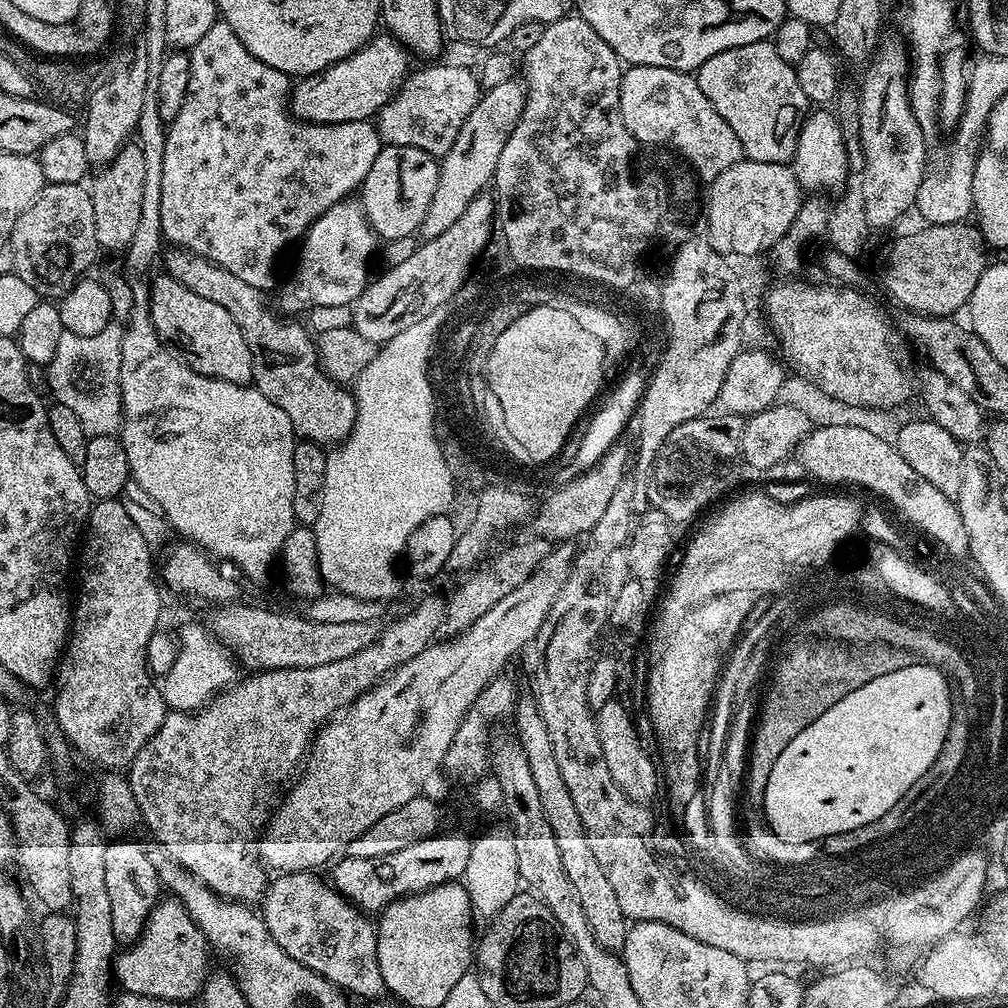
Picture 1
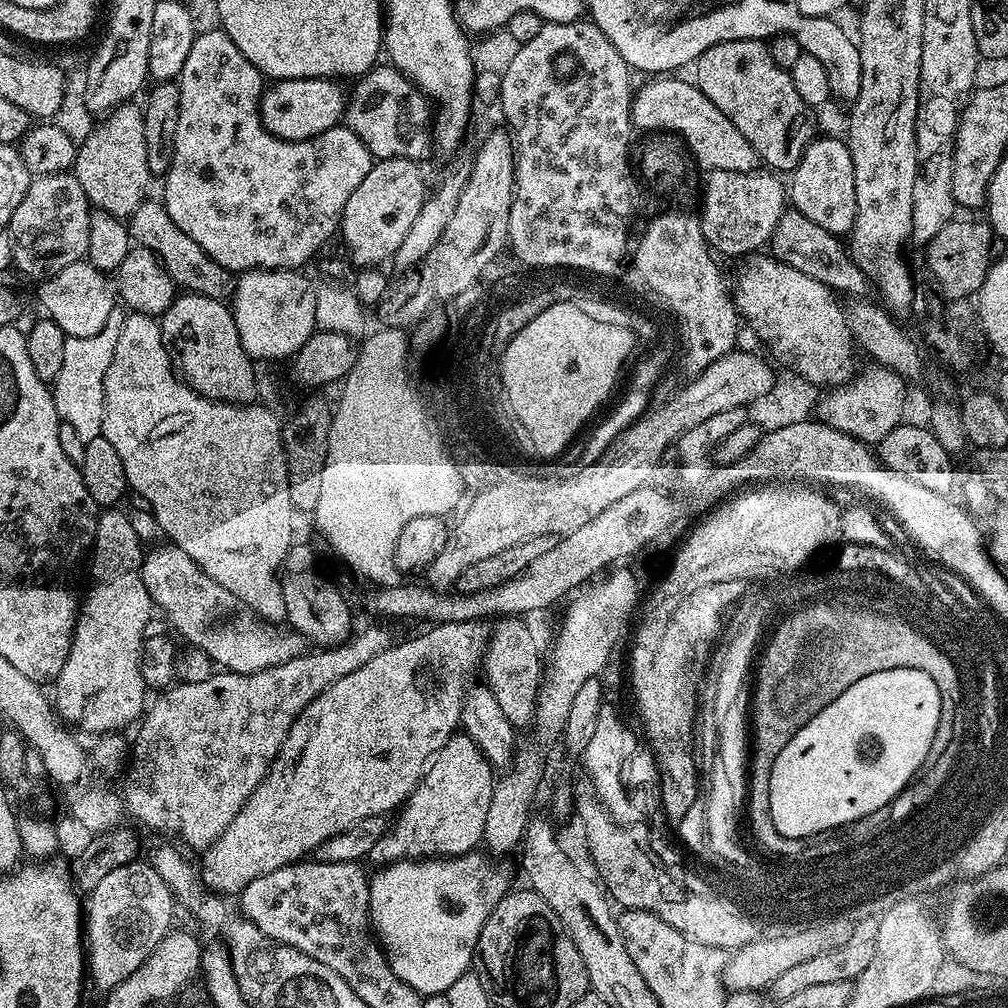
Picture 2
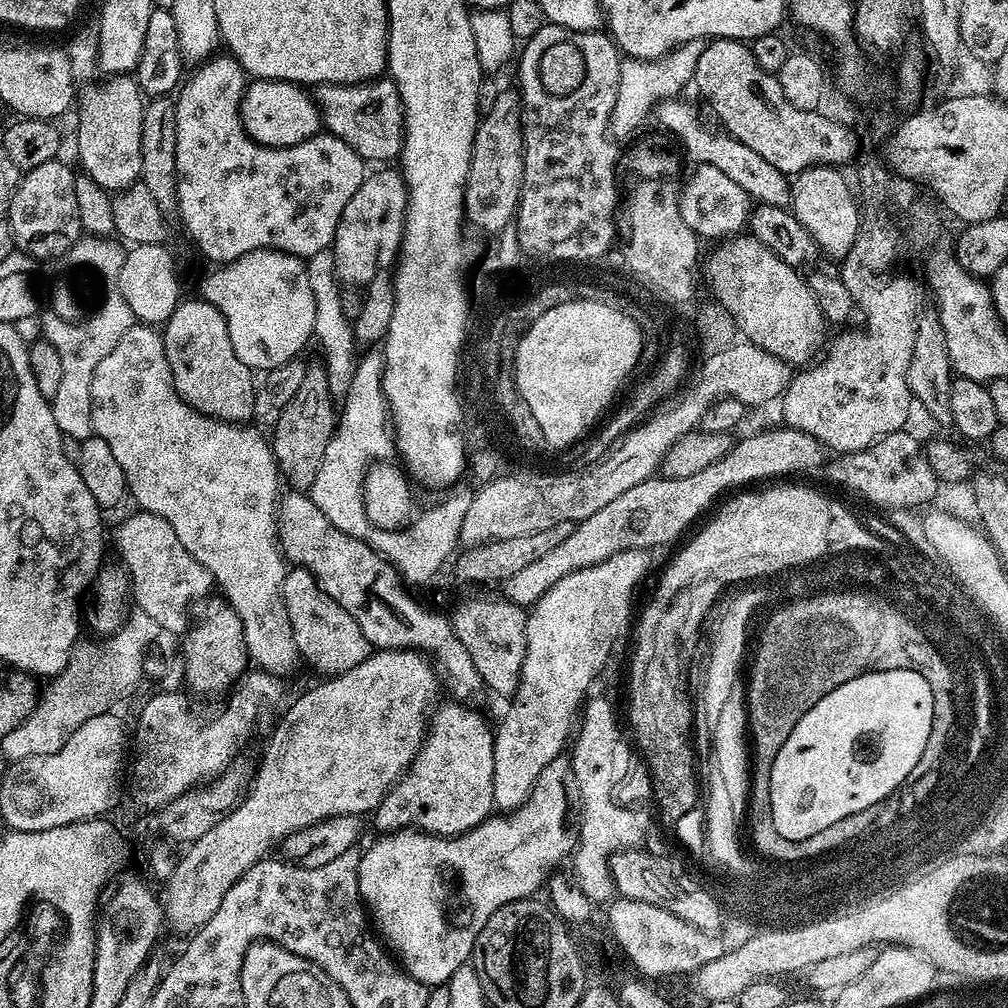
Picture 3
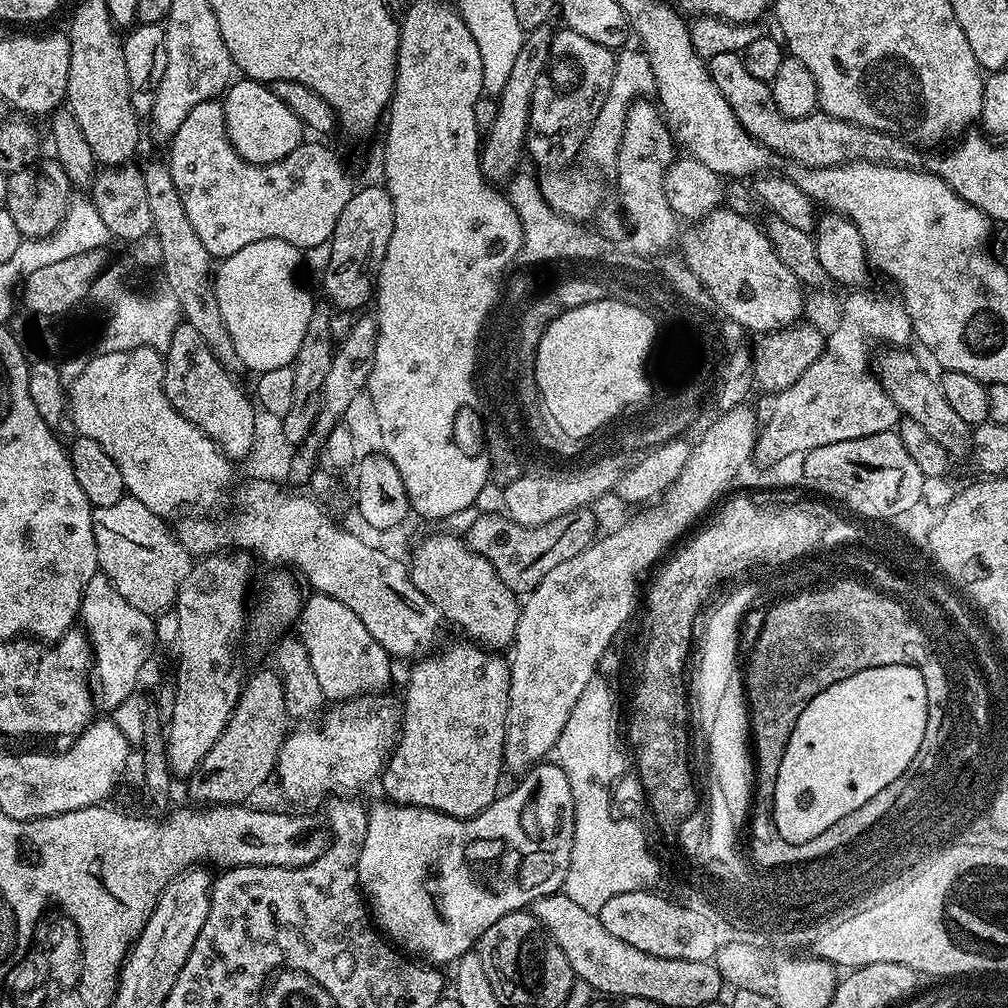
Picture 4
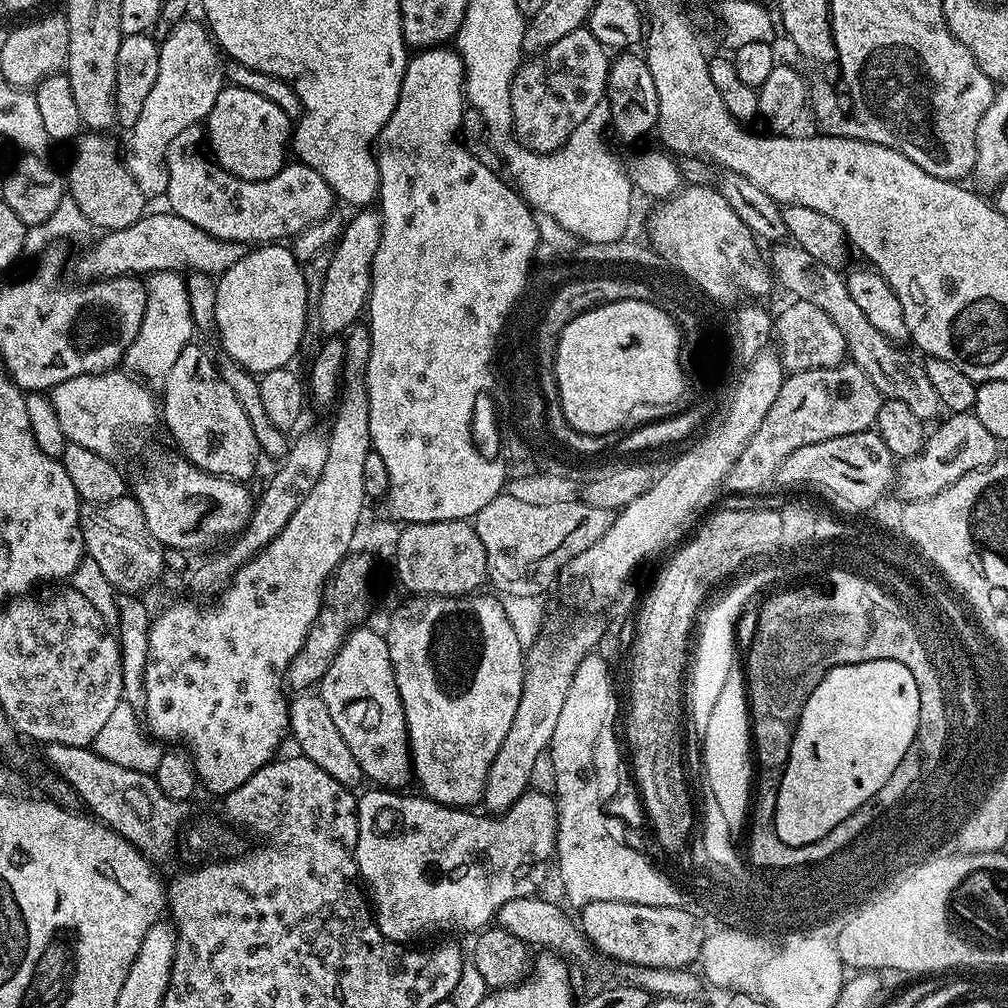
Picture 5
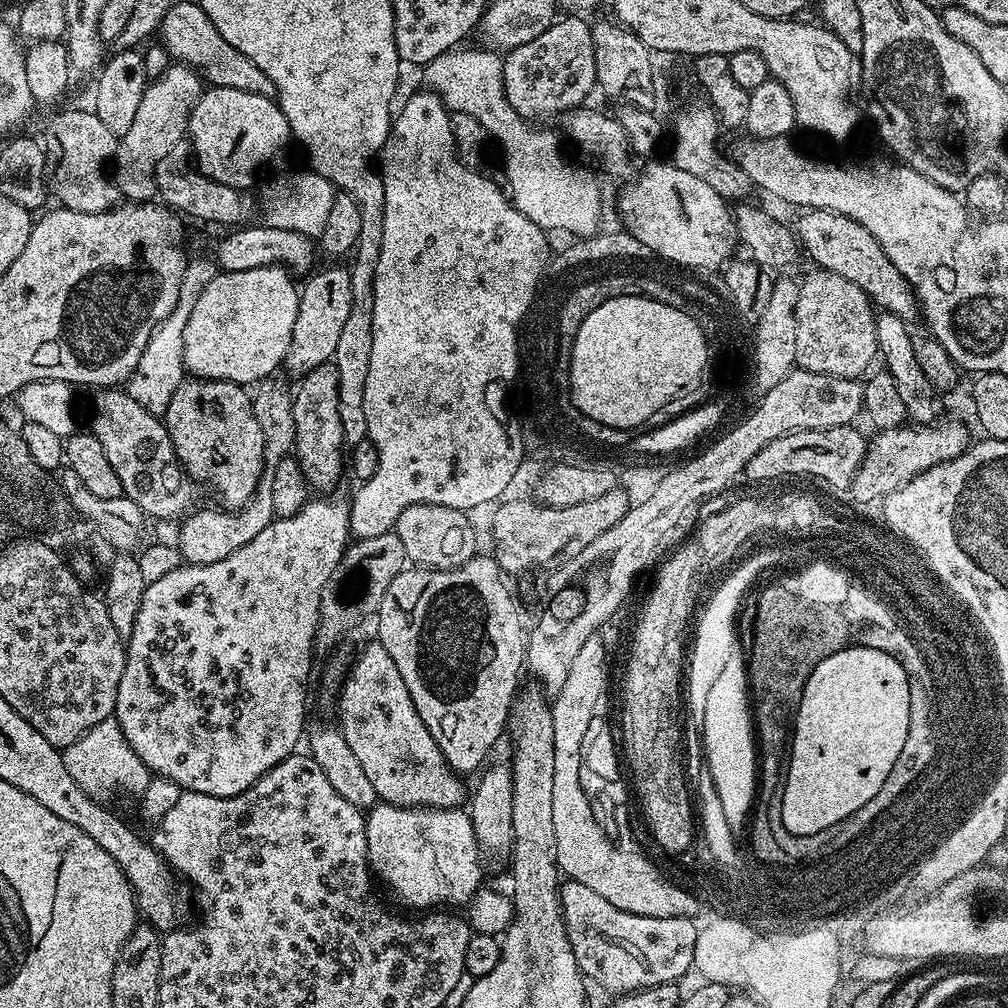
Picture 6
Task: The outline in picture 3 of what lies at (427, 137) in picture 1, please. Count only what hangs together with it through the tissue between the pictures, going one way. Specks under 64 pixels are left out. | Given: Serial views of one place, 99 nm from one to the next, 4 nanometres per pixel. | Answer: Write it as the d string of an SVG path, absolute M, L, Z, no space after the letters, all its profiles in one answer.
M390 78L365 80L362 84L317 84L314 99L320 107L320 123L327 135L342 138L366 162L392 162L404 145L404 107L398 86Z

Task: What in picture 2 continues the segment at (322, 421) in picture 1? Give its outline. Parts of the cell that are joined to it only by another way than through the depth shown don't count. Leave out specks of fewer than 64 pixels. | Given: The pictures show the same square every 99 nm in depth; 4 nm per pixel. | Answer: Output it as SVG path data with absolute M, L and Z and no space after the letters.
M146 198L134 210L134 214L127 217L128 235L137 245L148 248L161 262L161 266L169 272L170 278L176 283L177 289L193 296L209 296L212 300L223 301L230 292L230 276L190 234L182 234L178 226L174 226L174 218L164 209L159 199Z

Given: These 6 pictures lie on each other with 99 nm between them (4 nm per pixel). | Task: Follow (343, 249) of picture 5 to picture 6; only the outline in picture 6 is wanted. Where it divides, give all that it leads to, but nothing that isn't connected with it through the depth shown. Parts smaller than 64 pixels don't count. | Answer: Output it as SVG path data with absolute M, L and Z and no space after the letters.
M324 268L313 271L307 277L308 280L300 288L300 305L298 306L298 318L294 318L294 334L290 338L290 350L286 368L295 374L303 374L314 370L314 366L322 366L331 361L335 348L338 346L338 337L341 334L342 326L350 315L350 271L344 268Z

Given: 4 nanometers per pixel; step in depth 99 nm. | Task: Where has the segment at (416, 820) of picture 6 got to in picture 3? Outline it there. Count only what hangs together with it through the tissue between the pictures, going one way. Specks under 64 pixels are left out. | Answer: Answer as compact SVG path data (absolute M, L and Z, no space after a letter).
M561 754L558 758L554 758L554 762L550 762L550 766L546 766L546 770L542 770L538 782L534 782L534 790L530 790L526 802L522 802L520 808L516 808L513 812L507 814L493 814L481 824L474 826L460 836L432 836L428 832L405 830L384 834L376 839L380 840L374 841L368 849L366 847L363 849L360 857L360 869L358 870L360 898L364 902L367 915L374 925L375 931L382 937L383 943L394 953L395 959L399 961L404 971L409 972L415 980L426 986L433 986L432 984L447 985L449 978L454 974L454 970L458 970L463 964L469 963L478 934L482 930L482 926L486 926L490 914L494 914L499 908L515 900L535 897L539 893L536 891L539 888L541 891L549 877L559 869L556 867L567 856L569 859L573 855L578 843L578 797L576 795L576 775L572 769L572 757L568 754Z

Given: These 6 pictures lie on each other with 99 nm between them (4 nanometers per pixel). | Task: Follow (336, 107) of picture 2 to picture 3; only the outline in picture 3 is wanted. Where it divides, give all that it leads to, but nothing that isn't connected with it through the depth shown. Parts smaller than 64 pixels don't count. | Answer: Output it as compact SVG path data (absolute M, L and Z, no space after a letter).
M253 79L244 89L240 103L242 126L248 137L267 148L289 148L306 142L321 131L320 107L299 84L288 80Z

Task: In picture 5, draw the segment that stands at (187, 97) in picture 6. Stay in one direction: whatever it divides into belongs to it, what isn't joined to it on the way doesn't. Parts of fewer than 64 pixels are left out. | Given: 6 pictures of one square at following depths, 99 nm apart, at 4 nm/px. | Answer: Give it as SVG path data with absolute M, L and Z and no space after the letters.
M185 18L178 22L170 32L169 38L159 43L158 78L154 78L154 86L150 89L150 95L146 97L138 122L134 122L134 126L127 129L128 141L122 144L122 159L126 170L146 198L163 197L167 193L170 174L166 166L166 150L170 150L170 142L174 142L174 137L182 134L186 126L207 121L218 94L226 87L226 64L222 59L222 53L216 41L212 39L212 33L199 19L197 20Z

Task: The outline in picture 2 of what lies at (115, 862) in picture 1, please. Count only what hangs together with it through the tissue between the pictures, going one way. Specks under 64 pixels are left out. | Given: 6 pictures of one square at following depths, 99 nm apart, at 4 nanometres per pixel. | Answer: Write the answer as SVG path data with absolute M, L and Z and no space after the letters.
M147 862L118 866L102 878L86 897L86 970L91 983L111 990L126 982L173 927L172 904L172 892Z

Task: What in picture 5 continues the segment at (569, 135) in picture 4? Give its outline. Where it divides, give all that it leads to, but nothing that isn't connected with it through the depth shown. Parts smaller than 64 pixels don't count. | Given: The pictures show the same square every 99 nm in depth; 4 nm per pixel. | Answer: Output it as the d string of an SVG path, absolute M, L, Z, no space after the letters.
M581 26L566 38L558 38L554 46L529 55L514 74L510 86L510 110L512 111L512 130L516 141L531 152L553 152L561 148L574 130L590 115L590 110L605 99L608 91L608 69L610 56L603 44L590 34L587 26Z

